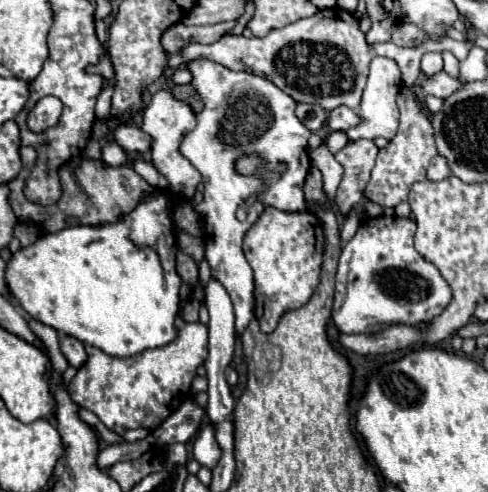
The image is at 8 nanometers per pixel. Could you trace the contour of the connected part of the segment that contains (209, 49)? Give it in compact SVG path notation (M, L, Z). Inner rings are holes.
M319 11L313 17L299 19L287 27L273 29L267 37L235 37L233 33L223 35L213 45L201 45L201 43L189 43L179 53L169 55L169 67L179 69L187 67L189 63L197 59L209 59L215 63L221 63L223 67L231 71L251 71L255 75L267 77L271 83L275 83L281 91L291 95L297 103L311 103L321 105L325 111L331 111L339 105L347 105L351 109L359 107L363 85L367 81L369 63L377 55L385 55L399 63L403 83L407 87L413 87L421 69L419 61L421 55L427 51L445 51L449 49L459 61L463 61L471 49L471 41L455 41L449 37L443 37L441 41L431 43L419 43L417 47L397 47L391 41L383 45L367 45L365 33L359 29L359 23L349 13L349 19L341 19L337 15L329 15L327 11Z

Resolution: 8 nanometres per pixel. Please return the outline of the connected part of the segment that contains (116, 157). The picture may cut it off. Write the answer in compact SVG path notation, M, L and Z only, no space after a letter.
M103 139L101 141L101 147L103 147L103 161L107 163L107 165L125 165L125 163L129 163L131 161L131 157L129 157L129 153L125 153L115 141L107 141L107 139Z

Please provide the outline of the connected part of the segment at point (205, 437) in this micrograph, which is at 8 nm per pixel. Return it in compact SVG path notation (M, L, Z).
M211 425L201 427L201 431L193 443L193 455L207 469L213 469L217 465L221 453L219 453L219 445L215 441L215 433L213 433Z

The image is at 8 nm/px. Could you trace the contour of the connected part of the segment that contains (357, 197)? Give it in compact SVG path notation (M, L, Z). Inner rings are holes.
M357 139L357 141L351 141L335 155L335 159L345 167L343 179L335 195L335 205L339 213L347 215L349 209L361 201L363 189L375 165L377 151L379 149L373 139Z

